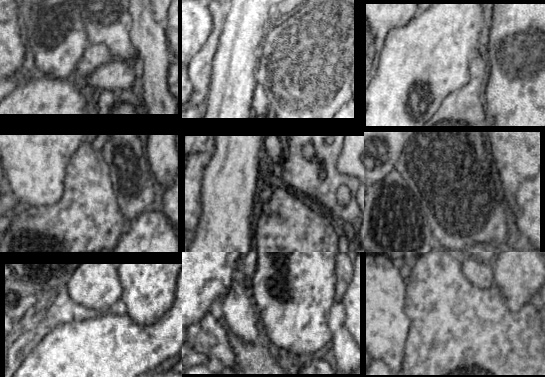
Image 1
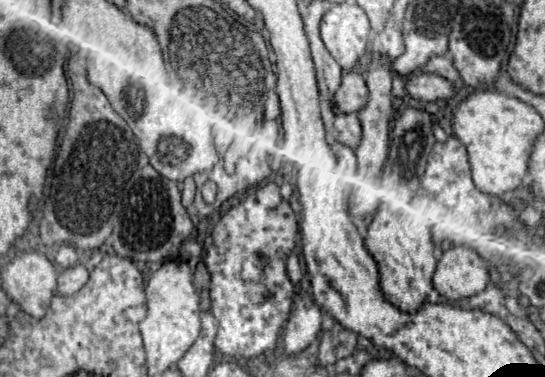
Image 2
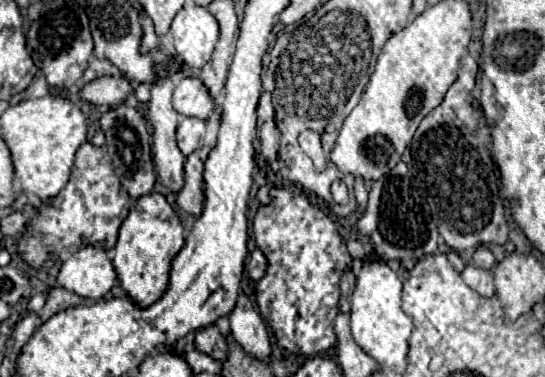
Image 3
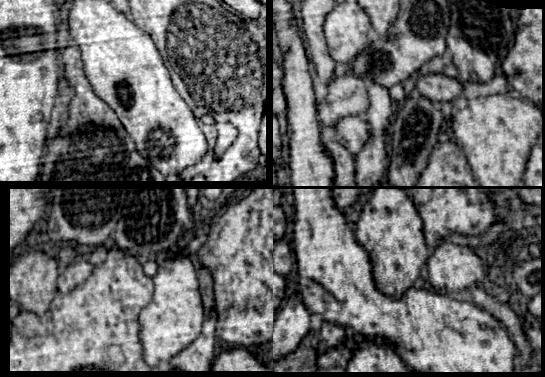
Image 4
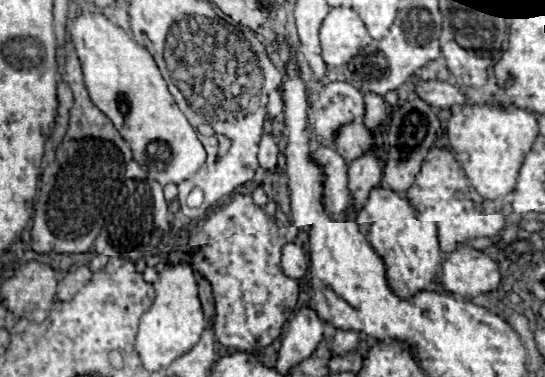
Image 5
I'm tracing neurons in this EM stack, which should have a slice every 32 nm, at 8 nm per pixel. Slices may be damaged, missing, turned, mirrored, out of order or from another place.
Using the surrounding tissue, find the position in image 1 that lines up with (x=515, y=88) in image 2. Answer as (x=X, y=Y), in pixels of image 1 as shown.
(x=20, y=78)

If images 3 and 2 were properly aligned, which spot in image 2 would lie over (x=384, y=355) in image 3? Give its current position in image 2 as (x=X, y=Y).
(x=165, y=357)

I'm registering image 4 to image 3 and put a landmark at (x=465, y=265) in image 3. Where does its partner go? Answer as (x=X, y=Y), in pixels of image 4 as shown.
(x=88, y=259)

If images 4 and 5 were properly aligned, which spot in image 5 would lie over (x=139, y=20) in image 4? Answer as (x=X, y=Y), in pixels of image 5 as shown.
(x=137, y=29)

